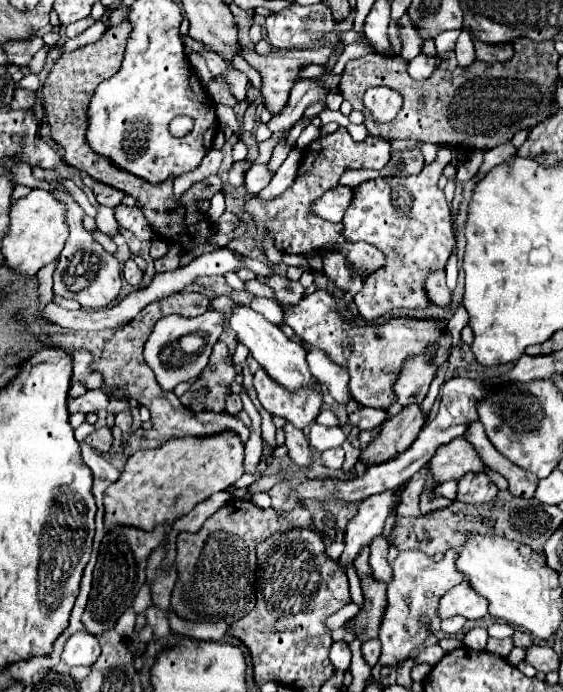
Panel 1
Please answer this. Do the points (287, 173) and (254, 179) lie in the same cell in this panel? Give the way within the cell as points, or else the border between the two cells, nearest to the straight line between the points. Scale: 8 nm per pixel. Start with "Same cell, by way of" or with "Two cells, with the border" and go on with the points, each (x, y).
Two cells, with the border (257, 195), (259, 192), (261, 192), (261, 190), (263, 190), (263, 188), (266, 188), (271, 183), (271, 180), (275, 177), (276, 171)

